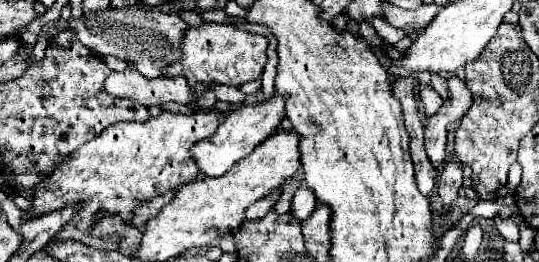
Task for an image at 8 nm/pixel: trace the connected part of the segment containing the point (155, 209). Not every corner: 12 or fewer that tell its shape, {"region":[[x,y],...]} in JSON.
{"region":[[175,189],[133,211],[131,225],[145,227],[173,199]]}

